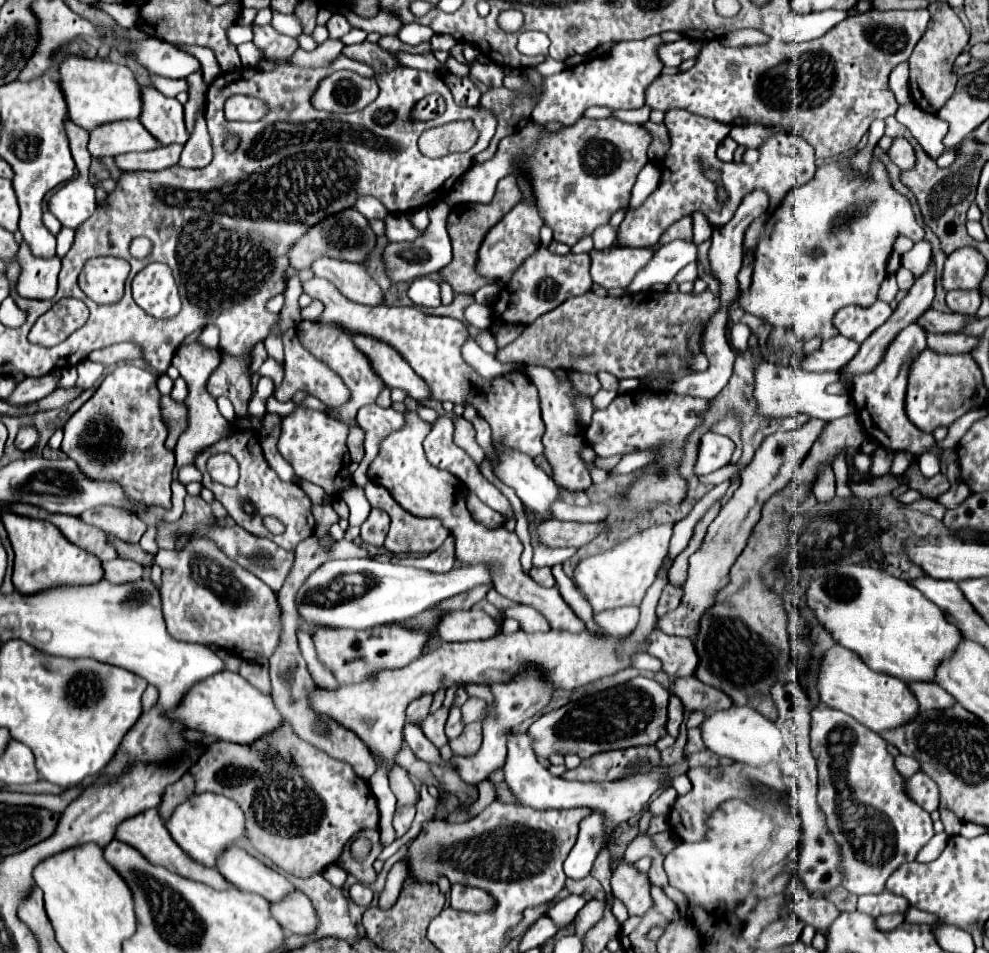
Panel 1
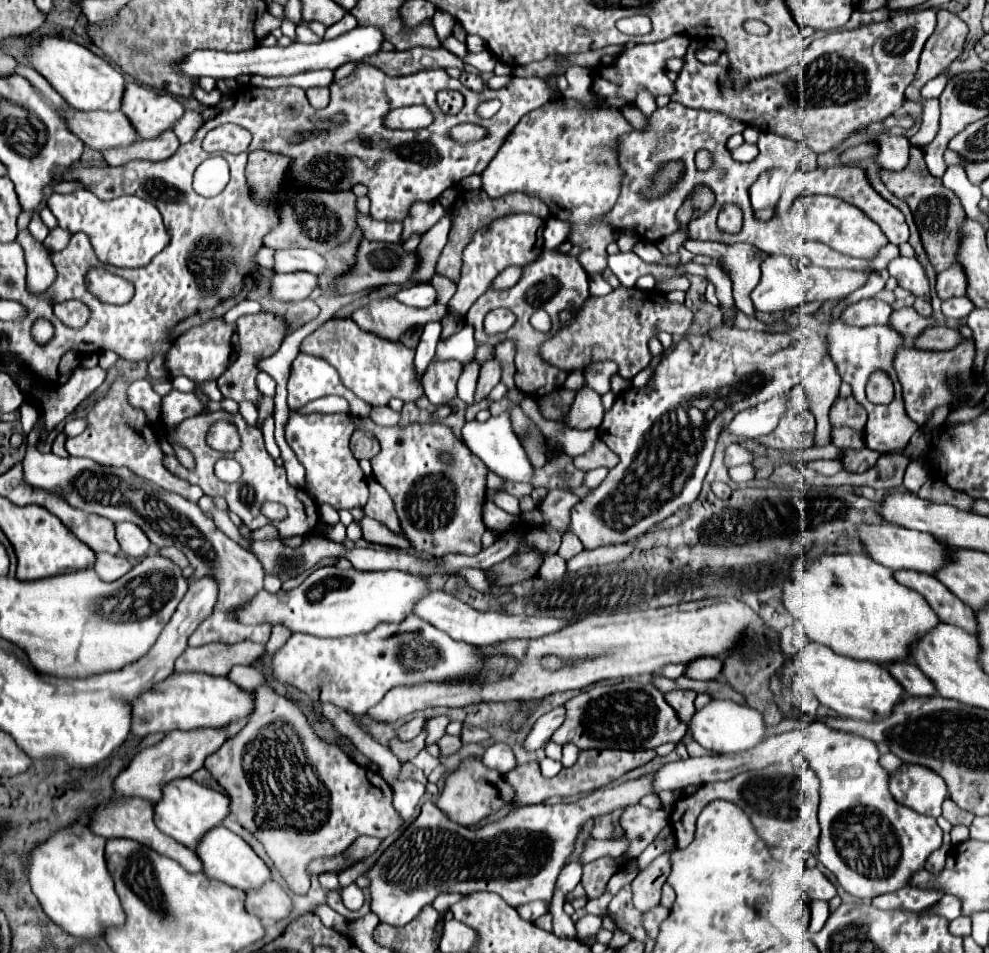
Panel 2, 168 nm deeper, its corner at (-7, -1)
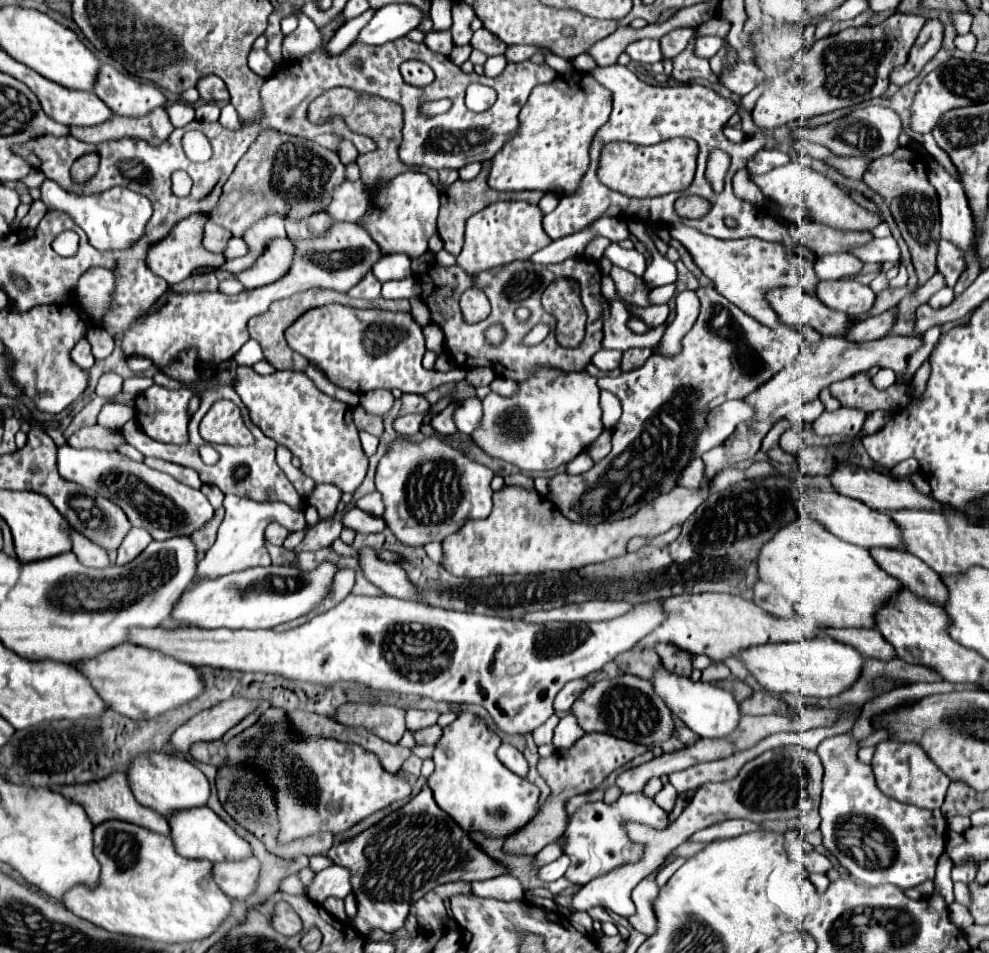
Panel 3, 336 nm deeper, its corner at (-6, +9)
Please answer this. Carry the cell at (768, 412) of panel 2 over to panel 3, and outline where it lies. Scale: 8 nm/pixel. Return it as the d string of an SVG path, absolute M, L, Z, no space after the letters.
M727 401L721 407L713 409L707 415L707 427L703 429L703 435L699 435L699 447L697 447L697 457L703 455L705 451L717 447L723 443L739 423L749 421L755 417L755 407L751 407L747 401Z

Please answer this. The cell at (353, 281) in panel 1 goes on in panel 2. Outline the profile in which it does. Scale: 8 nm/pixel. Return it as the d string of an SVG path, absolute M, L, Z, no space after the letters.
M288 249L274 253L274 271L310 271L318 275L324 269L324 259L312 249Z

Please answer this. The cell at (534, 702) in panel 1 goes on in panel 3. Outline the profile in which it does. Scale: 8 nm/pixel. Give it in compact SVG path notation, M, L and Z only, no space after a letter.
M501 743L501 747L497 749L497 757L499 757L499 761L501 761L507 769L511 769L513 773L517 773L517 775L521 775L521 777L527 775L527 761L525 761L523 753L517 751L517 747L513 747L513 745L509 745L509 743Z

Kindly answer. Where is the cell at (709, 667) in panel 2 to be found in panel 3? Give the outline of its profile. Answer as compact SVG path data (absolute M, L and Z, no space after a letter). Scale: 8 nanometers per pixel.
M713 663L707 669L703 669L703 681L719 681L719 679L727 679L731 677L731 671L723 665L723 663Z

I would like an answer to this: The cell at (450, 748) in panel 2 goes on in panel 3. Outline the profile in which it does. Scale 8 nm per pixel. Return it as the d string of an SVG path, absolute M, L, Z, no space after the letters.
M431 725L431 727L423 729L423 731L413 733L413 735L415 735L415 741L419 745L435 745L443 735L443 727L441 725Z

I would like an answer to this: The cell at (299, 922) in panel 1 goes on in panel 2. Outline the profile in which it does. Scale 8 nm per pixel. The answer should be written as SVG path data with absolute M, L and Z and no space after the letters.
M268 881L260 889L248 889L244 893L246 893L248 913L260 917L262 921L268 921L268 923L278 921L288 917L290 913L290 897L274 881Z

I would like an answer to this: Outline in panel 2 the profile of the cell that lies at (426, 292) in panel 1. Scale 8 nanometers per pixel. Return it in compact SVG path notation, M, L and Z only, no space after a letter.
M416 283L416 285L410 285L410 287L402 287L396 295L394 295L396 301L404 303L404 305L410 305L410 307L430 307L436 303L436 291L430 283Z

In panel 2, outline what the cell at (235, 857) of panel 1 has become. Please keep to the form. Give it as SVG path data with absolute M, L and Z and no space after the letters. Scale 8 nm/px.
M222 825L204 833L204 841L200 841L200 845L196 845L196 855L200 857L200 861L204 861L204 875L206 877L218 879L218 881L222 881L226 885L232 885L232 887L238 887L238 889L260 887L262 883L272 879L270 869L252 851L252 847L244 839L240 839L236 833L228 831Z

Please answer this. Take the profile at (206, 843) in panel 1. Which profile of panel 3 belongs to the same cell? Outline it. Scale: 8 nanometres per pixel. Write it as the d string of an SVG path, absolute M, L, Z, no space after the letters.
M165 751L143 755L143 759L135 759L135 767L131 767L127 775L131 779L131 789L135 799L141 805L151 807L165 819L169 819L173 813L207 805L211 795L211 785L207 777L193 763L189 763L183 757L167 755Z

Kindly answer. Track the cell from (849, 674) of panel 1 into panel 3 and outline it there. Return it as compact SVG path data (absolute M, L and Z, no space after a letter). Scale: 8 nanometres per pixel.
M817 635L795 643L769 643L741 651L739 659L753 673L757 683L771 693L793 693L805 697L835 697L849 689L863 671L865 657L851 645L839 643L829 635Z

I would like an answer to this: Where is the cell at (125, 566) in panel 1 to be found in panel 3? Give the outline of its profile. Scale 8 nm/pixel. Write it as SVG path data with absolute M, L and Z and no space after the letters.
M73 531L71 539L73 539L73 549L71 551L79 557L79 561L85 567L95 567L95 569L109 567L109 563L111 563L109 555L101 545L93 543L91 539L85 539L85 535L81 535L77 531Z

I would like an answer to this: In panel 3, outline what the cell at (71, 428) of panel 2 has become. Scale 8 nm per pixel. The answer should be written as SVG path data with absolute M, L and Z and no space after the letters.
M103 405L101 413L97 417L97 423L105 425L105 427L121 429L133 415L135 415L135 411L129 405Z

